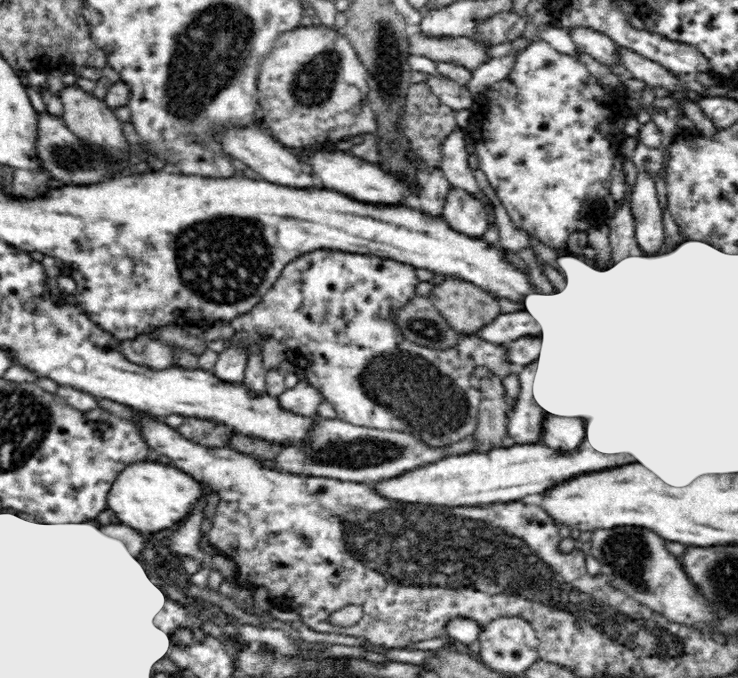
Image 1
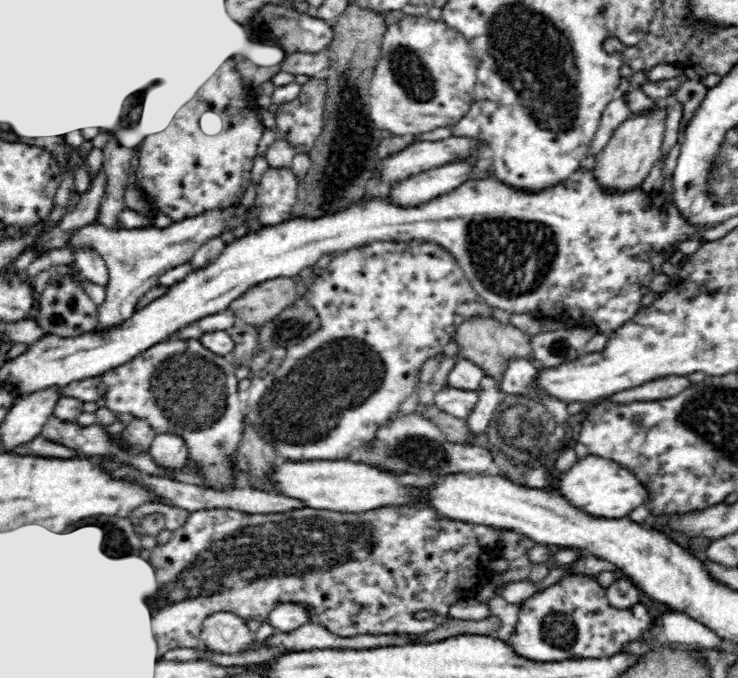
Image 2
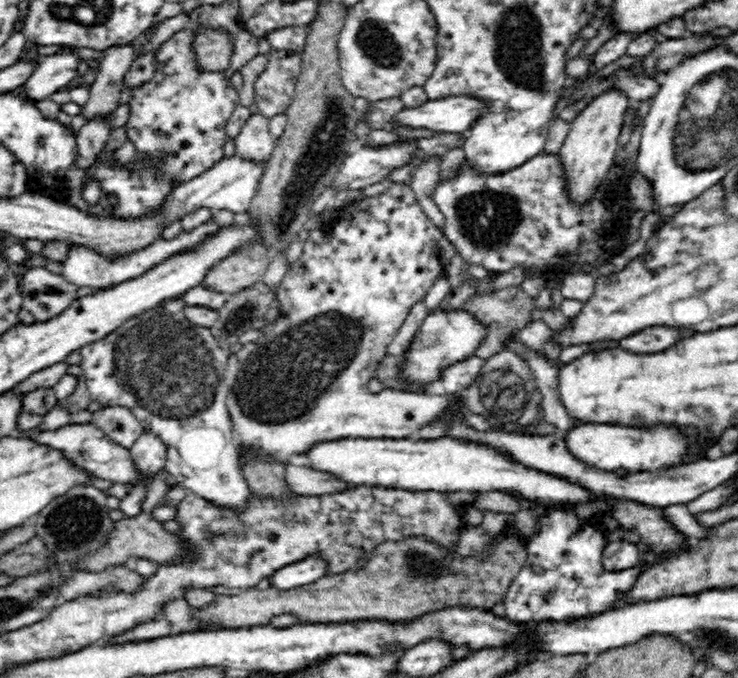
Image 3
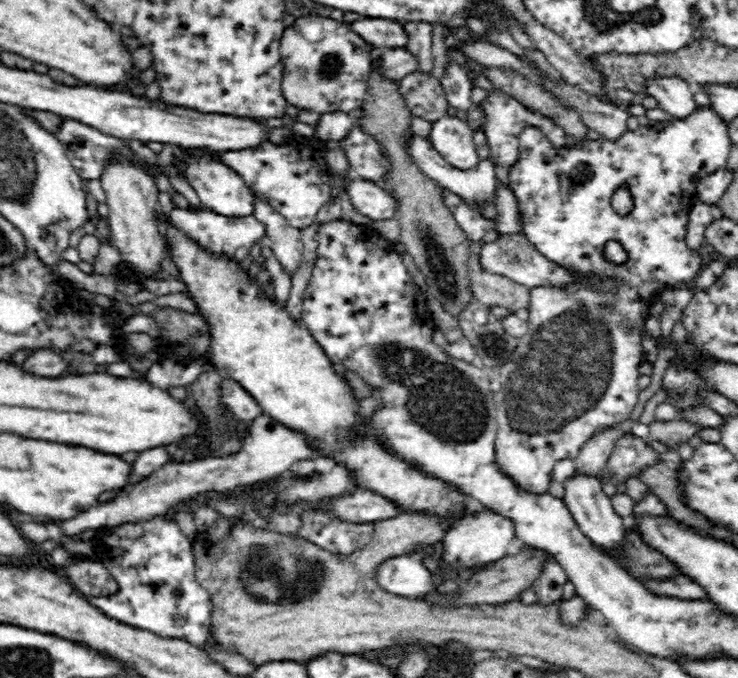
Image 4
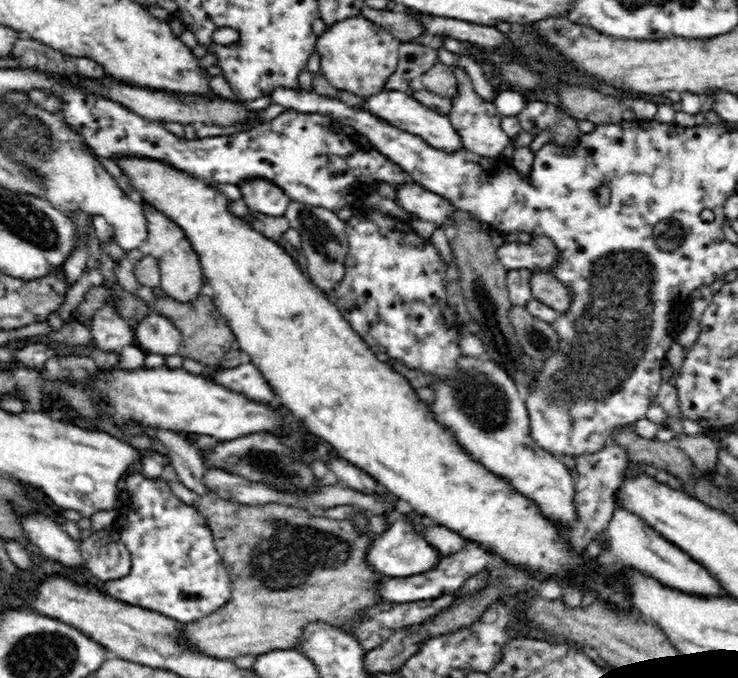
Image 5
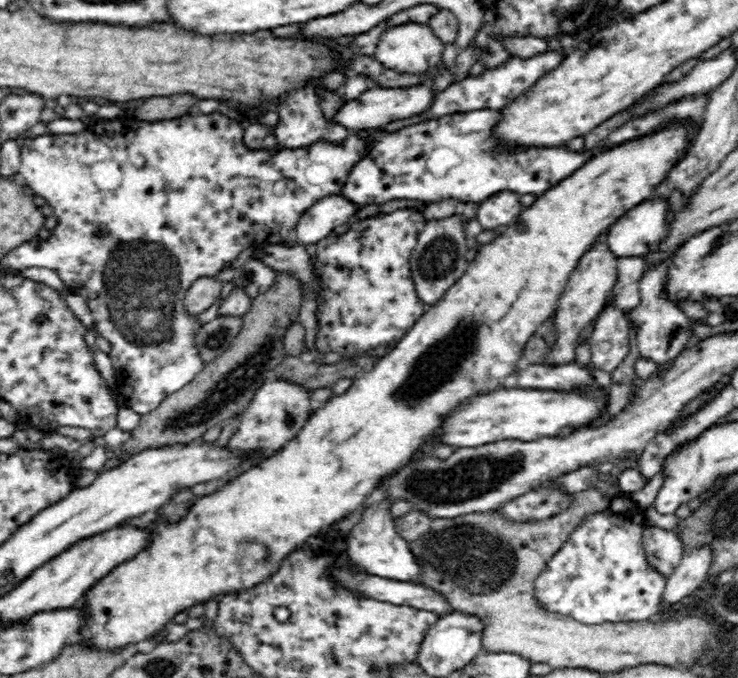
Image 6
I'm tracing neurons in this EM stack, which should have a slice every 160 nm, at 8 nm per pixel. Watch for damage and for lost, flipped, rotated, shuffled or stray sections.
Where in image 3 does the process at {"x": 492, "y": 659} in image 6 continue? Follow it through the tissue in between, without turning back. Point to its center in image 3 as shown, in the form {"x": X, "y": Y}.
{"x": 427, "y": 659}

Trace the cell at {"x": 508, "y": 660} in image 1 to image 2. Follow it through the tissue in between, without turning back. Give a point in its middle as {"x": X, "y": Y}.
{"x": 223, "y": 633}

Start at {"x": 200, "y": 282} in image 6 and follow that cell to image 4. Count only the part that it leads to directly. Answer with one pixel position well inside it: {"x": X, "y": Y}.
{"x": 489, "y": 289}

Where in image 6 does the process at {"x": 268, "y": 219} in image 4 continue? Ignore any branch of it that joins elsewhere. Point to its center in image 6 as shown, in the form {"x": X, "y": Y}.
{"x": 438, "y": 259}

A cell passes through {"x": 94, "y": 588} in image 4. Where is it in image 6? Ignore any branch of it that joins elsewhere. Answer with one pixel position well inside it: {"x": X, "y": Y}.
{"x": 663, "y": 548}

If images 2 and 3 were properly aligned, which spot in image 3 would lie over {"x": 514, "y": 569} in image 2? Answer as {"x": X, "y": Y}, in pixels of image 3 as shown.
{"x": 503, "y": 539}

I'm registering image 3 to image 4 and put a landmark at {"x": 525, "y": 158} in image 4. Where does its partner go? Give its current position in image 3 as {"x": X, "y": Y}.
{"x": 186, "y": 139}

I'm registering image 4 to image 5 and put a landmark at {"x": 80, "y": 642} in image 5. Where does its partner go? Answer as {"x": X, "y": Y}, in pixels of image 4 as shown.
{"x": 55, "y": 652}

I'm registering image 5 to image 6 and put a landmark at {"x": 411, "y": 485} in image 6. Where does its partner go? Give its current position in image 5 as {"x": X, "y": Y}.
{"x": 353, "y": 479}

